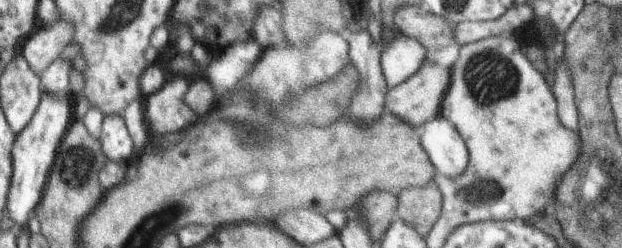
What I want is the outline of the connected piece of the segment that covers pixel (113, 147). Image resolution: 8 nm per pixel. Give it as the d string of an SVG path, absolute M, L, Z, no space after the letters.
M124 114L105 116L101 137L111 160L127 161L135 154L136 142Z

